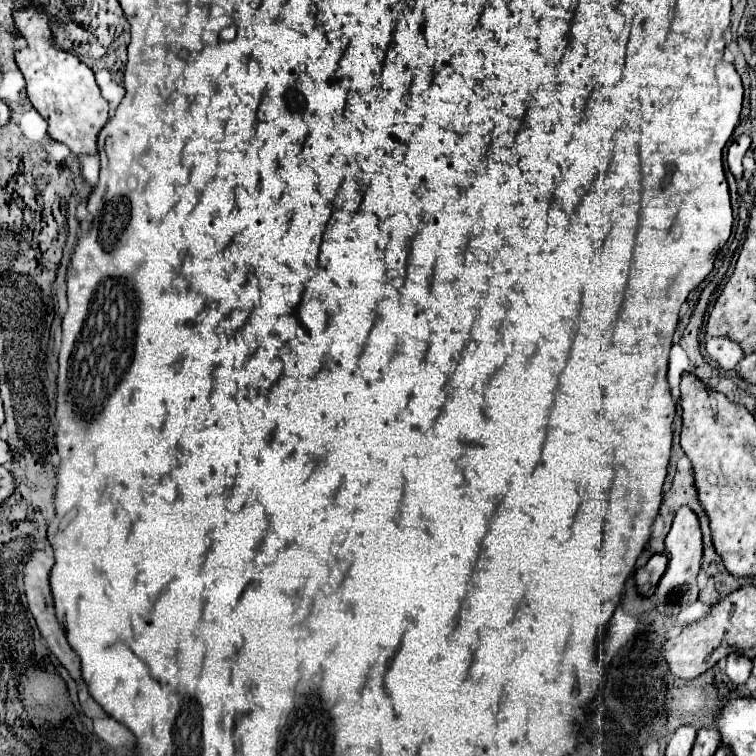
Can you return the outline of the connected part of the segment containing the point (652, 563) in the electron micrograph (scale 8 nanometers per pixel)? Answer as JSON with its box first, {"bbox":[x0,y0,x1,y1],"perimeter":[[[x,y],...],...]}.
{"bbox":[634,555,668,597],"perimeter":[[[652,555],[648,559],[648,563],[634,573],[634,583],[636,583],[636,589],[642,597],[654,595],[658,579],[666,571],[666,565],[668,565],[668,559],[664,555]]]}

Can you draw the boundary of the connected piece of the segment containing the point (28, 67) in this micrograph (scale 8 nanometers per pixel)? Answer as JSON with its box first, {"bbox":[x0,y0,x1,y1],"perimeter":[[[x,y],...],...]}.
{"bbox":[14,9,108,155],"perimeter":[[[40,9],[14,11],[16,27],[26,39],[26,49],[16,53],[16,63],[28,83],[28,99],[34,109],[48,121],[48,133],[52,139],[64,143],[74,155],[94,155],[96,137],[108,121],[108,101],[102,97],[96,85],[94,71],[76,59],[72,53],[54,47],[48,27],[48,15]]]}

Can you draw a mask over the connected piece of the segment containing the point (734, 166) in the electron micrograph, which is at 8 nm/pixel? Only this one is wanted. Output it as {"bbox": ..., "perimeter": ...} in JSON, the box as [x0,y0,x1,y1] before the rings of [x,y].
{"bbox":[728,135,750,177],"perimeter":[[[740,135],[732,141],[732,145],[728,149],[728,165],[736,177],[742,177],[742,157],[748,151],[748,147],[750,147],[750,137]]]}

